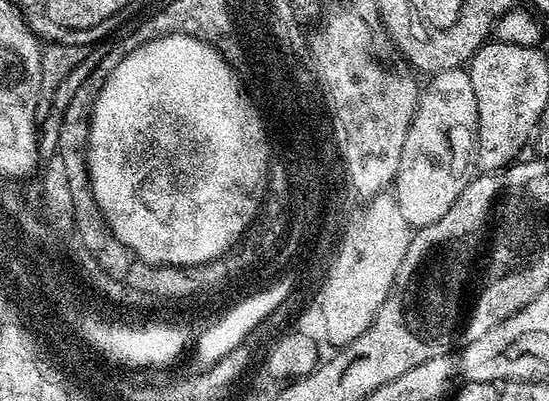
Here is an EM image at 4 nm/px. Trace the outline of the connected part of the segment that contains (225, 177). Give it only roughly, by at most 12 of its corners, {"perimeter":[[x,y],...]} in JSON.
{"perimeter":[[207,41],[112,71],[86,170],[112,235],[200,264],[250,221],[266,141]]}

